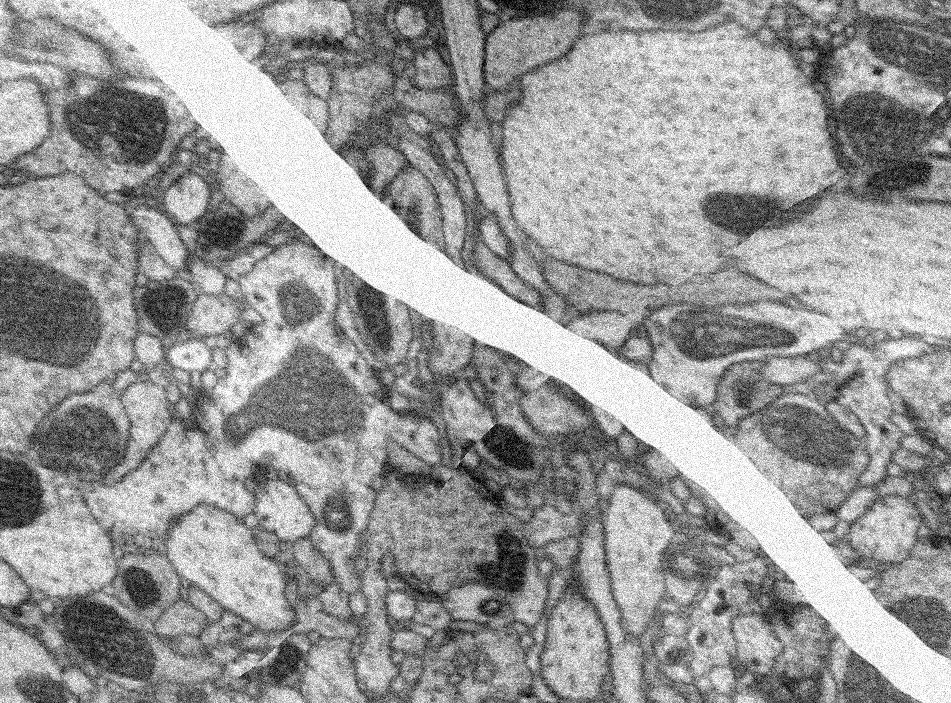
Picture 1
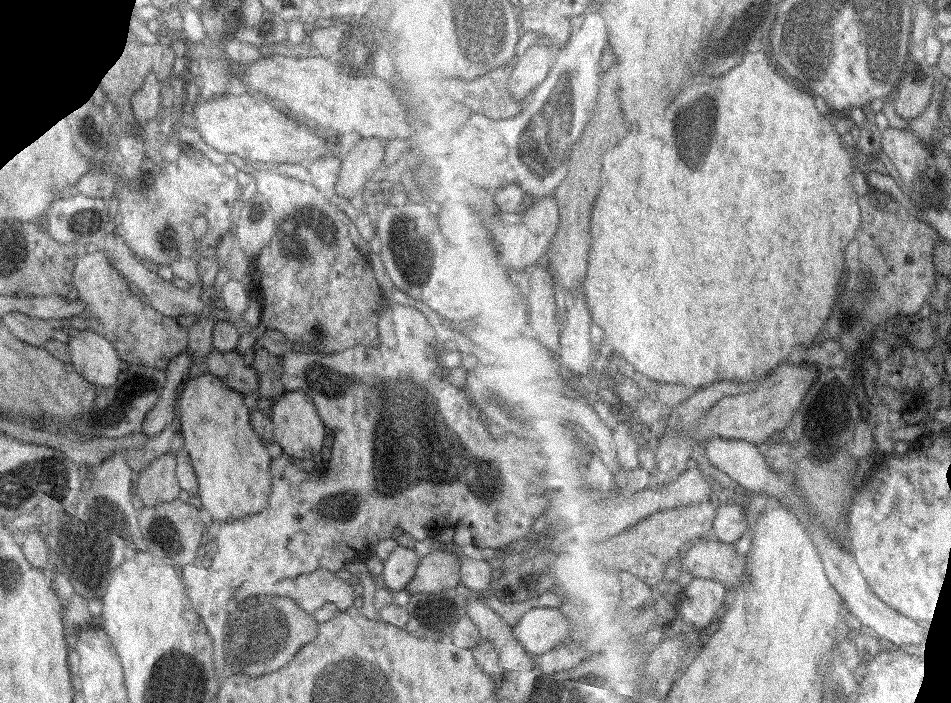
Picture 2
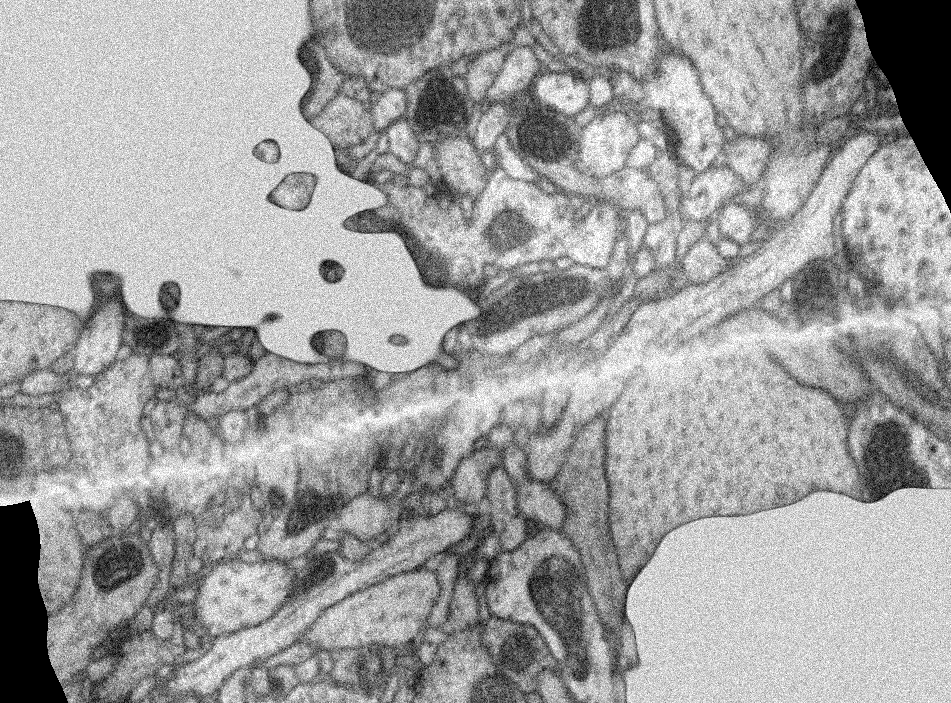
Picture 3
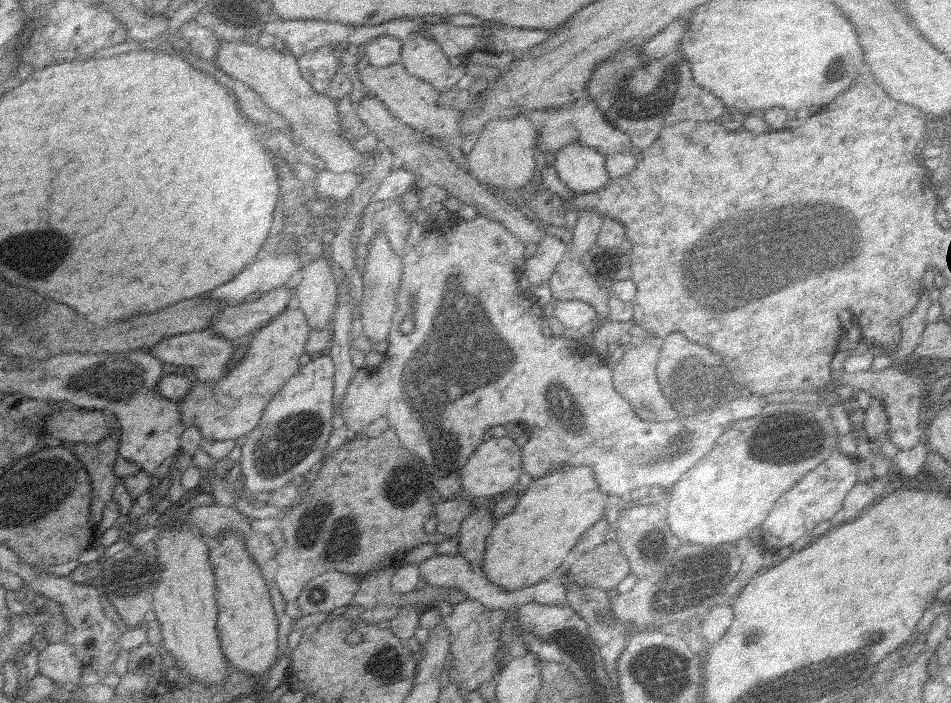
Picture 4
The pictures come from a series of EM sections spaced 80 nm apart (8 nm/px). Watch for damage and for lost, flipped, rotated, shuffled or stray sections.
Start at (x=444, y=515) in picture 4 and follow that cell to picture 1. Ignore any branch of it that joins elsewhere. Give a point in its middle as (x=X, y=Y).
(x=305, y=553)

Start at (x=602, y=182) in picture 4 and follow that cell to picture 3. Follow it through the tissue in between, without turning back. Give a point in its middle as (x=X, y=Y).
(x=567, y=95)

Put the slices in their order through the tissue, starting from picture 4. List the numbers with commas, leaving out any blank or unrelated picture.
4, 2, 1, 3

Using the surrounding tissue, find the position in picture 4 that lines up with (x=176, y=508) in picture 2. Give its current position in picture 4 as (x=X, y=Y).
(x=622, y=541)

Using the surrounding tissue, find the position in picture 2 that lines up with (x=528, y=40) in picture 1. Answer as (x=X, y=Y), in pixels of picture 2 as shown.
(x=778, y=402)

